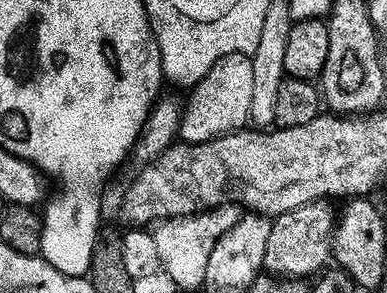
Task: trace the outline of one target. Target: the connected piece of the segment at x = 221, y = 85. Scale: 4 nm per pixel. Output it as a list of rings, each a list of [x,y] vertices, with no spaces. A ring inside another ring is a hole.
[[[227,54],[219,58],[190,94],[182,111],[178,135],[184,143],[201,144],[226,132],[240,131],[250,119],[253,97],[253,64],[250,56]]]

